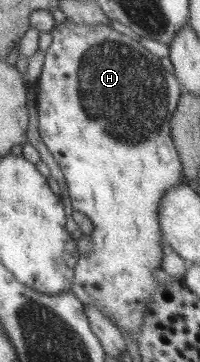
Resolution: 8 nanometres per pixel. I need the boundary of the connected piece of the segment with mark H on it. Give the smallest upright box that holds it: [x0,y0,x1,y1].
[35,20,184,338]

